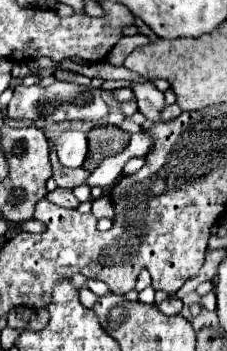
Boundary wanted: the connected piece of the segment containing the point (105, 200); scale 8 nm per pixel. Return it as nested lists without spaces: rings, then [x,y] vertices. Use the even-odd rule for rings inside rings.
[[[104,195],[104,197],[100,197],[98,201],[94,201],[94,205],[92,205],[92,213],[94,213],[98,219],[102,219],[102,217],[106,217],[106,219],[114,219],[116,211],[114,211],[112,199],[110,199],[108,195]]]

